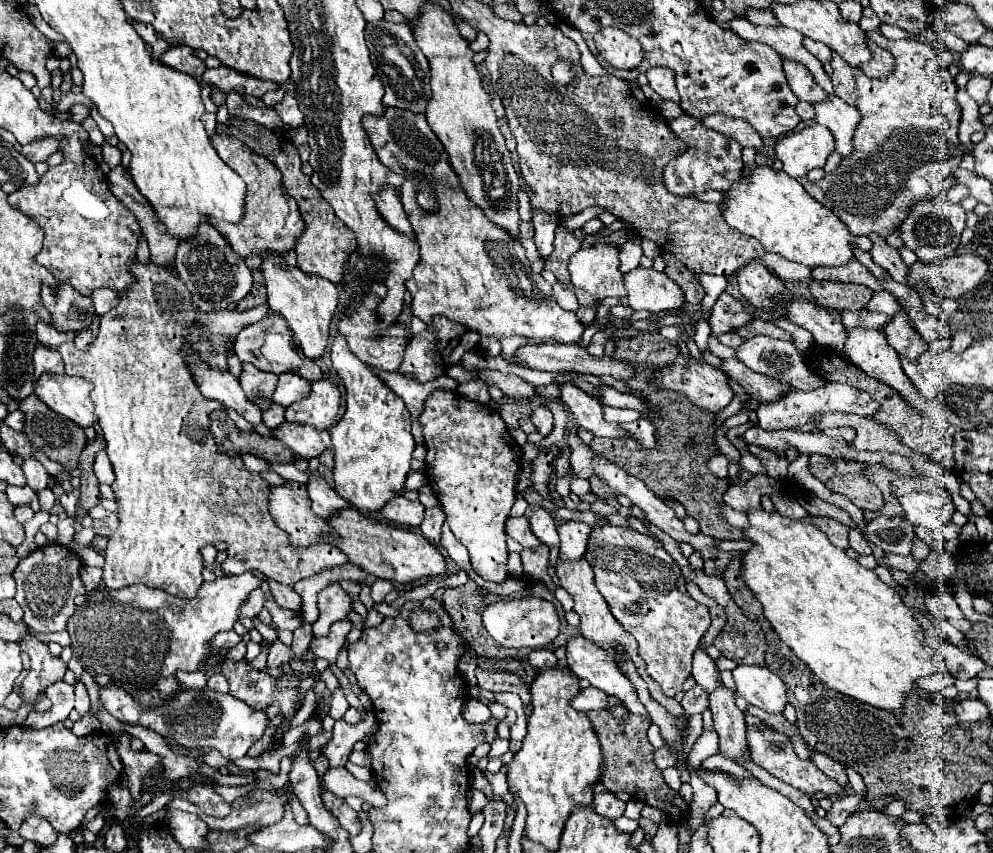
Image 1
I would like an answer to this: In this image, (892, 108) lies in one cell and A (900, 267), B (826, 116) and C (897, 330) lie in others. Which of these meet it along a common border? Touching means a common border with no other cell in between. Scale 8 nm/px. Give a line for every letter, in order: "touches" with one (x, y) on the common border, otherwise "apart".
A: touches (877, 233)
B: touches (855, 127)
C: apart

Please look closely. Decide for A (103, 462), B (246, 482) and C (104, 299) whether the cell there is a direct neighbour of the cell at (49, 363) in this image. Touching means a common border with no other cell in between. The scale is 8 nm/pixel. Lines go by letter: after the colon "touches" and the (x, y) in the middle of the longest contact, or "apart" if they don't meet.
A: apart
B: touches (61, 358)
C: apart

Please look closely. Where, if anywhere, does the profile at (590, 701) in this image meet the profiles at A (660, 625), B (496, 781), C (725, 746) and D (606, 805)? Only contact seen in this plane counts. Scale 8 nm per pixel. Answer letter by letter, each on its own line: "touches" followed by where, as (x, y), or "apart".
A: apart
B: apart
C: apart
D: apart

